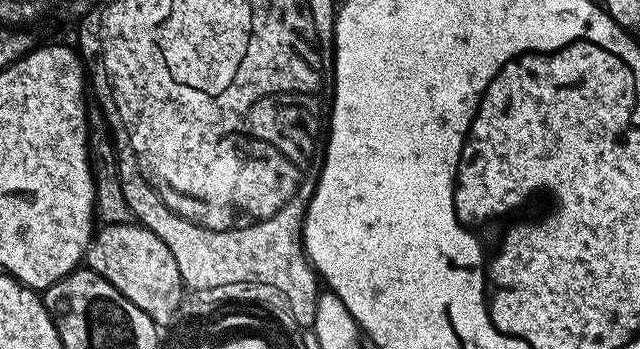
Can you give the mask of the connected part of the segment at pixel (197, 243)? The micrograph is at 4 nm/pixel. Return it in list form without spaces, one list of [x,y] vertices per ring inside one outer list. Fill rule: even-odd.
[[[303,185],[298,192],[272,217],[259,219],[257,223],[231,227],[234,235],[219,231],[210,235],[214,228],[205,227],[198,231],[190,243],[186,243],[186,263],[190,263],[190,281],[185,286],[192,291],[196,287],[214,287],[214,279],[218,283],[234,283],[234,279],[270,279],[270,283],[278,283],[286,295],[294,295],[294,315],[298,315],[297,326],[302,329],[313,328],[316,317],[317,301],[320,294],[320,279],[311,262],[306,258],[306,249],[302,245],[302,223],[306,220],[306,207],[314,196],[314,187]]]

